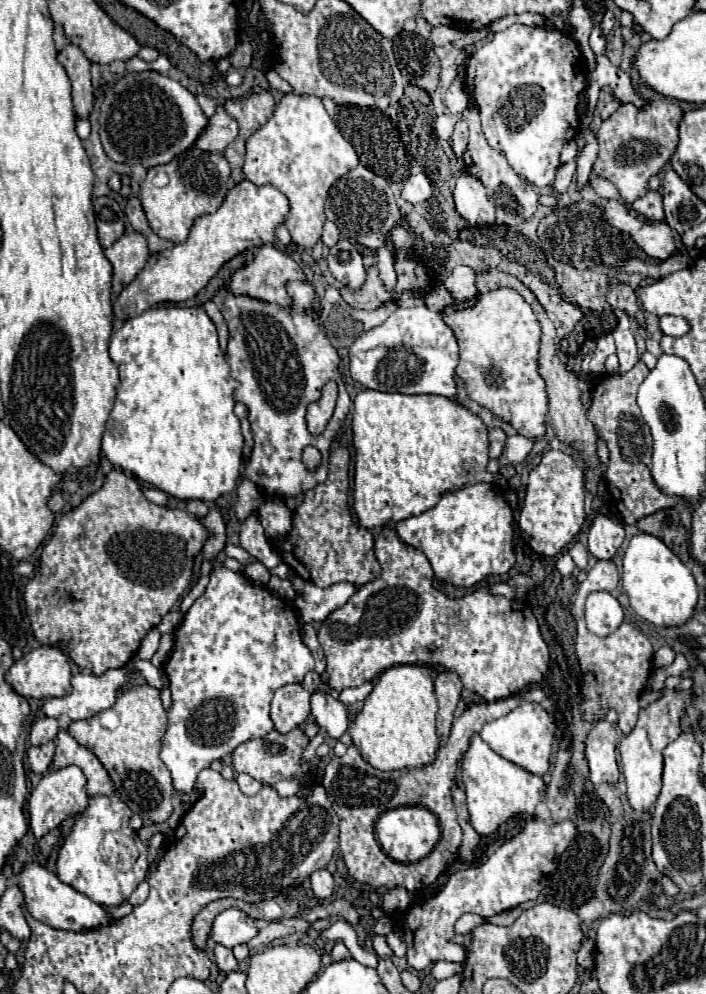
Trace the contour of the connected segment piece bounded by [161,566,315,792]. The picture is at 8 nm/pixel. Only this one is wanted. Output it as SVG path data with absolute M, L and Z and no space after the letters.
M215 566L205 594L195 600L177 628L175 650L165 666L173 704L167 710L169 724L161 738L161 760L171 772L175 790L189 792L195 786L195 776L203 768L209 768L213 760L223 760L239 744L271 732L273 722L269 718L269 704L273 692L285 684L303 682L305 674L311 670L315 670L315 660L301 640L301 624L293 604L253 584L241 572Z

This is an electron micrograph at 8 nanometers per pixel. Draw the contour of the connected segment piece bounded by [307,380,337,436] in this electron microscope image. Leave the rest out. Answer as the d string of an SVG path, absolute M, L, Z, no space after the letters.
M329 380L323 388L321 398L317 402L309 404L309 408L307 408L307 428L313 436L319 436L323 432L323 428L327 426L329 418L333 416L335 402L337 402L337 384L333 380Z

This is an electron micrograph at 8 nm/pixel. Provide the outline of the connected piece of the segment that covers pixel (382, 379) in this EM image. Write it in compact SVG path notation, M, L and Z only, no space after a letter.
M399 306L381 326L365 332L351 344L349 358L353 380L365 388L399 394L455 396L453 376L459 360L457 340L439 312L431 312L427 306Z

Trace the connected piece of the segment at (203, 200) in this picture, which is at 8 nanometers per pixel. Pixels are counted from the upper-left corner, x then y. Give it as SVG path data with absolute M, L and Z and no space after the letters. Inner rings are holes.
M191 148L191 150L183 152L169 164L151 168L147 172L147 178L141 182L141 192L139 192L143 210L151 224L151 230L157 236L171 240L175 244L185 242L191 222L197 216L215 212L221 206L221 202L225 200L225 194L227 194L227 180L229 180L229 162L219 154L203 152L199 148ZM159 172L165 172L169 178L169 182L165 186L157 186L153 182L153 178Z

